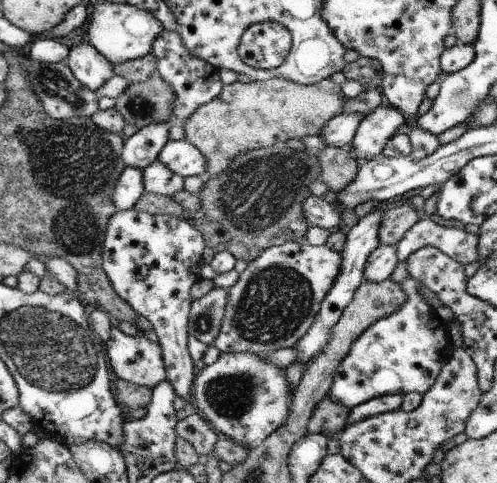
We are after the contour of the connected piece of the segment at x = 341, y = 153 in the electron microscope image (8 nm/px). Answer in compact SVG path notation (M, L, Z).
M324 147L320 150L317 159L320 163L321 173L319 178L327 188L338 194L348 186L357 175L358 162L354 160L348 147Z

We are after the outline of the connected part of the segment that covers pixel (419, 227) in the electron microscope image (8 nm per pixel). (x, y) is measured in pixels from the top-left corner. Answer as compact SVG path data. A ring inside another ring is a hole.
M430 218L419 220L397 244L399 262L406 262L409 254L423 246L433 246L456 259L460 264L478 258L479 233L468 233L457 227L444 226Z

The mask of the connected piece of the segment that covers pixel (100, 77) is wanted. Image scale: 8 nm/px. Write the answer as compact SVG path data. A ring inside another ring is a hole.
M86 41L69 48L68 62L70 70L73 71L82 86L86 86L94 92L115 74L114 64Z

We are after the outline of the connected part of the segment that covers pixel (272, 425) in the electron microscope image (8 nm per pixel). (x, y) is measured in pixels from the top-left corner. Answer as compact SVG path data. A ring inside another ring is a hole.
M220 353L211 365L196 372L193 382L195 407L221 434L246 445L264 441L289 420L293 408L293 390L286 369L260 357L258 353Z

